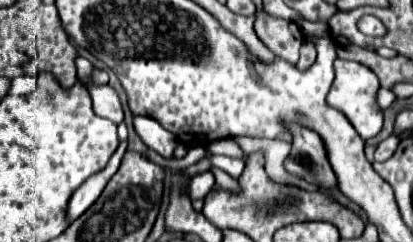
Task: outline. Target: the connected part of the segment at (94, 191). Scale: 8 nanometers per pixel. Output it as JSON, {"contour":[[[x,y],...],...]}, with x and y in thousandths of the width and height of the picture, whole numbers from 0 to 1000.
{"contour":[[[291,587],[291,603],[281,612],[281,628],[271,636],[266,669],[257,678],[257,694],[247,694],[237,719],[228,719],[228,736],[213,736],[213,744],[174,802],[169,843],[165,843],[165,901],[169,901],[169,909],[184,909],[189,893],[199,893],[199,884],[237,826],[237,810],[247,802],[247,785],[252,785],[252,769],[262,760],[262,744],[281,719],[300,628],[305,628],[305,587]]]}

